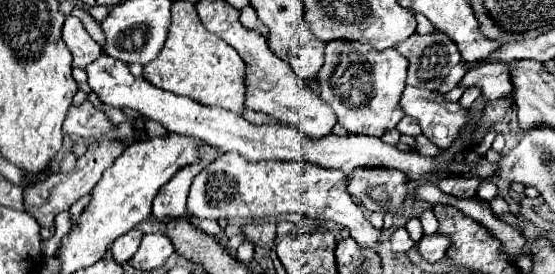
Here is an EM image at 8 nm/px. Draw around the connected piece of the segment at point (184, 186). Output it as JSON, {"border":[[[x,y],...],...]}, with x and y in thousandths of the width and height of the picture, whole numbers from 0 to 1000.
{"border":[[[371,536],[360,551],[364,588],[350,595],[342,609],[328,609],[281,712],[277,726],[277,777],[274,792],[281,807],[306,807],[306,799],[328,799],[335,785],[335,719],[342,668],[353,631],[360,631],[378,588],[386,588],[400,551],[393,536]]]}

